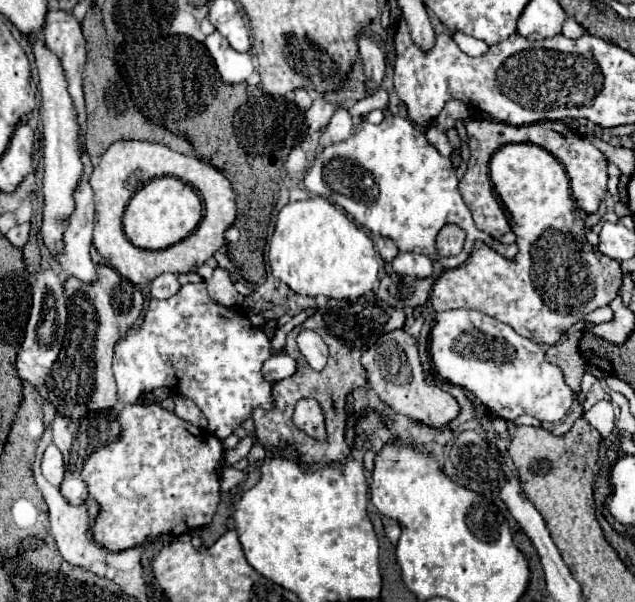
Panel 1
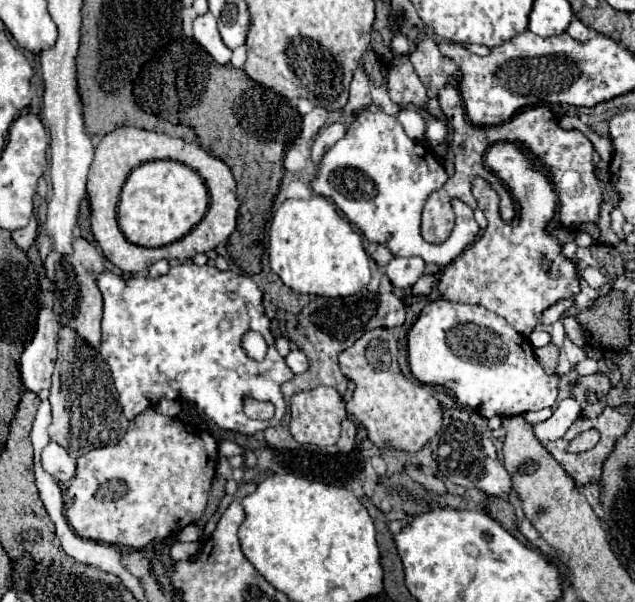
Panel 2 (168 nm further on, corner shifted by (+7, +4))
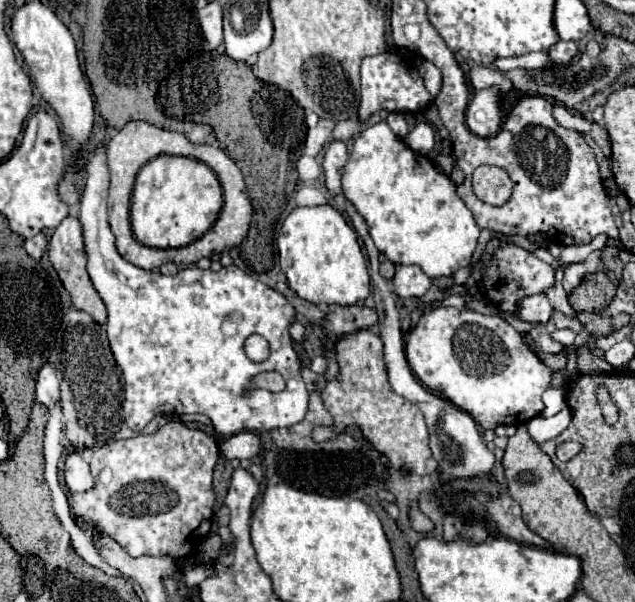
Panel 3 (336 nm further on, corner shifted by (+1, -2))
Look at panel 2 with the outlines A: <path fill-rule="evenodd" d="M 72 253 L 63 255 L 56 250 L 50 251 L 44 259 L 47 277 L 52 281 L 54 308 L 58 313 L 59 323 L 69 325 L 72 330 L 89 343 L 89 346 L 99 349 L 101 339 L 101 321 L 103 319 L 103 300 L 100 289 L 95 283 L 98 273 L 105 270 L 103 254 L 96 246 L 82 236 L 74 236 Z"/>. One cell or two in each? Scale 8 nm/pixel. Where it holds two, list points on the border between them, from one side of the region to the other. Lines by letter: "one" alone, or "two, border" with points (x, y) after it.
A: one

